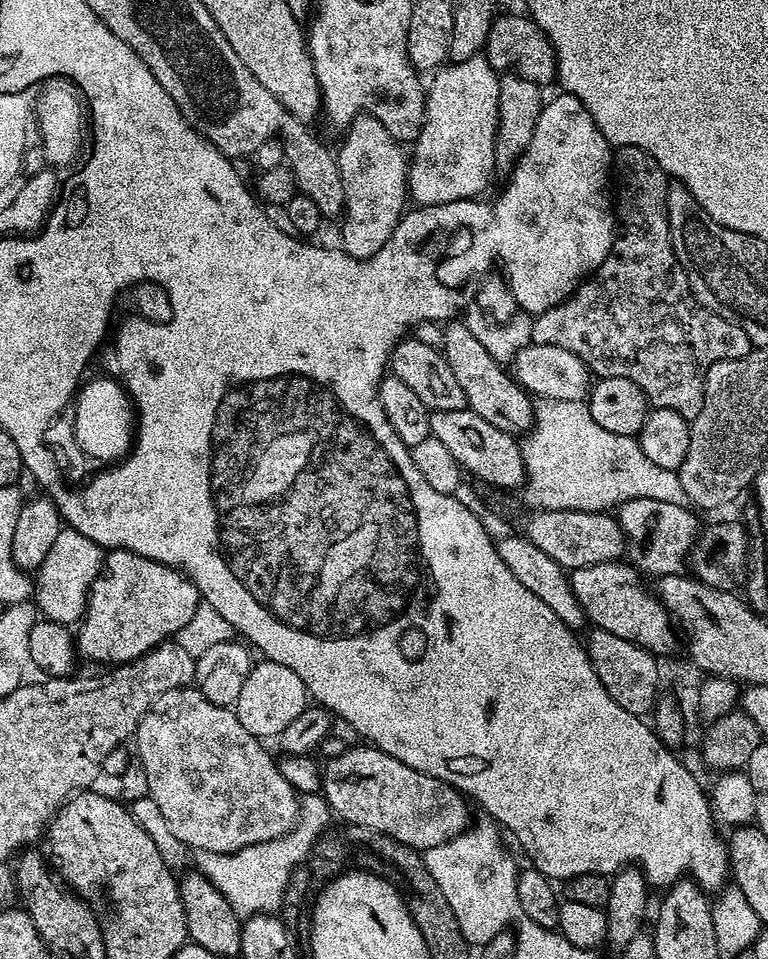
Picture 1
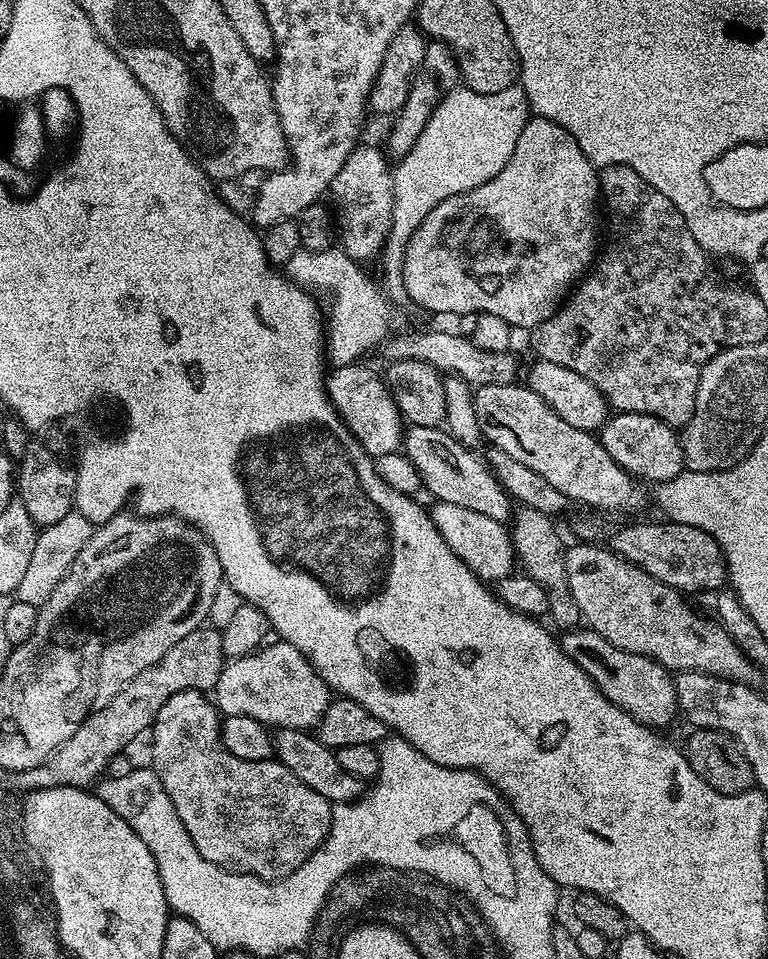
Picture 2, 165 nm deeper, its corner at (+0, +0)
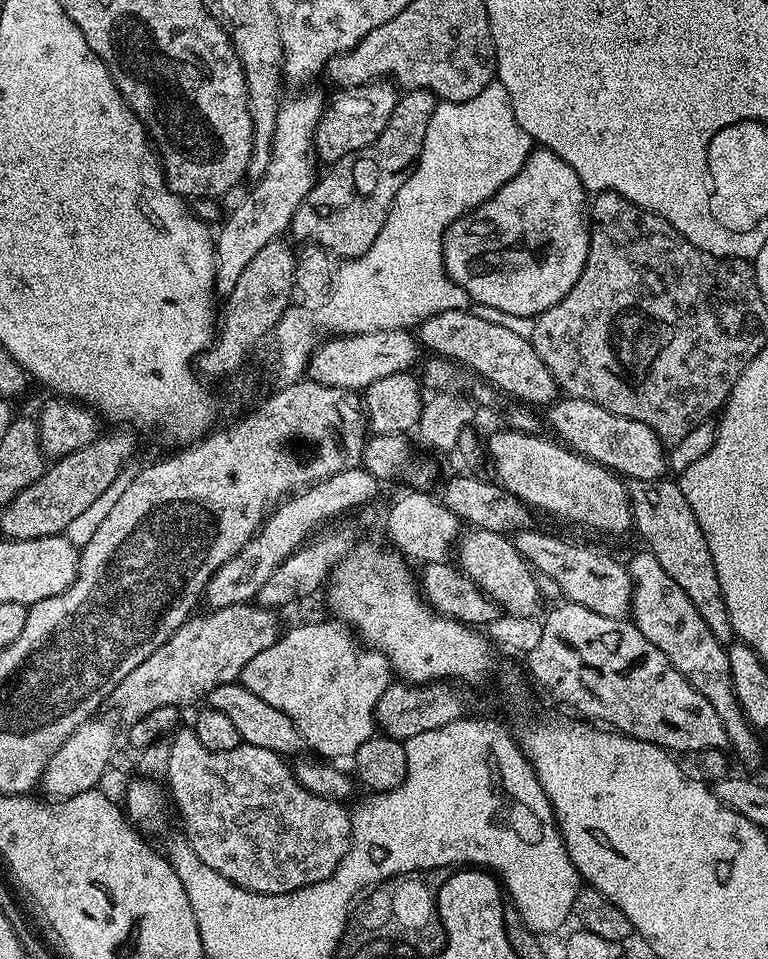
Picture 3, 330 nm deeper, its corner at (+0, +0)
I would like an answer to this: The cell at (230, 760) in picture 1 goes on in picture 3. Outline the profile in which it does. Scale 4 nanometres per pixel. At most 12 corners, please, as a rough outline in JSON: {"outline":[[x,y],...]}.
{"outline":[[170,740],[182,835],[222,878],[324,880],[352,818],[279,753]]}

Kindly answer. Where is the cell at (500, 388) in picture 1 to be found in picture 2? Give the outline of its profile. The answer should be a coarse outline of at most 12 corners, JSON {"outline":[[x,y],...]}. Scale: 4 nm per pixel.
{"outline":[[523,383],[474,393],[481,437],[569,502],[636,512],[643,487]]}

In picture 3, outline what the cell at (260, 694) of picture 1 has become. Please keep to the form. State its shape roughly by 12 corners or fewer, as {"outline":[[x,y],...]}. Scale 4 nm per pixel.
{"outline":[[335,619],[285,631],[239,683],[320,758],[377,731],[392,663]]}

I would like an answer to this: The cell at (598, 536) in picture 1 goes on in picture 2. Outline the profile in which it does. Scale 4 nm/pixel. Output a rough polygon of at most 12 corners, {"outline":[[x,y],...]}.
{"outline":[[409,427],[423,491],[501,522],[513,501],[443,427]]}

